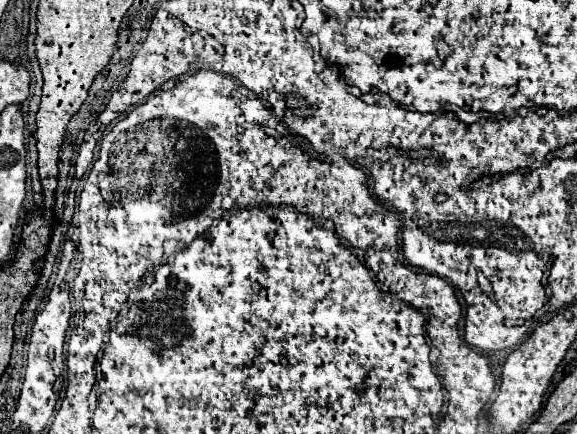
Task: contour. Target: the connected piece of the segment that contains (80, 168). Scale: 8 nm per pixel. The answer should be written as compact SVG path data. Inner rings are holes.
M92 152L78 153L75 162L75 179L80 180L84 176L89 168L89 164L93 162L93 160L91 160L93 156L94 154Z

